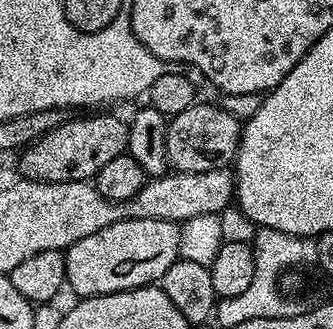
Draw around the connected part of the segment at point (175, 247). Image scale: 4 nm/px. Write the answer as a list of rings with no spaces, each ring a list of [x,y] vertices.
[[[126,219],[118,223],[110,223],[110,227],[102,227],[102,231],[94,231],[94,235],[86,235],[78,239],[64,253],[66,259],[66,285],[73,289],[77,298],[97,297],[107,293],[121,293],[127,289],[143,289],[146,285],[159,282],[160,278],[170,271],[180,255],[181,226],[166,219]]]

